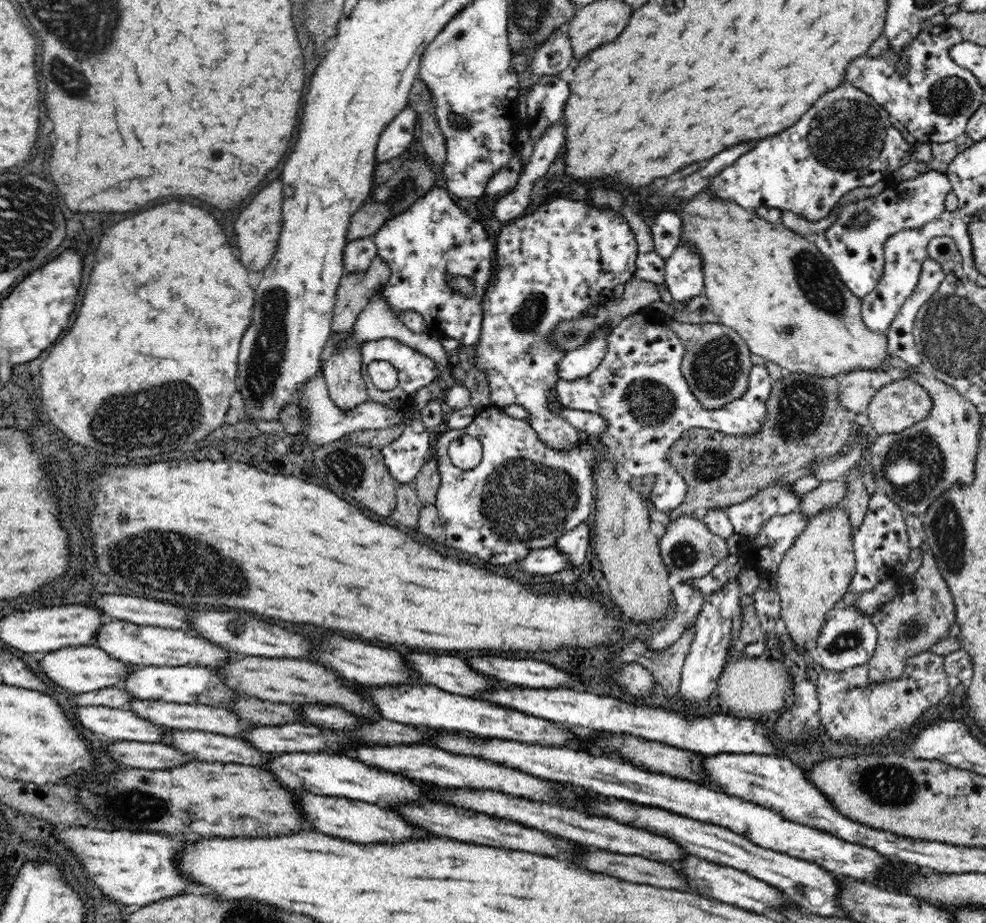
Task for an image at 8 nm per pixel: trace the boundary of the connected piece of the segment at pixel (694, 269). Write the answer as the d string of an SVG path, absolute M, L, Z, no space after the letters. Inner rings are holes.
M678 242L676 250L665 260L665 280L673 301L690 301L704 294L701 258L691 244Z

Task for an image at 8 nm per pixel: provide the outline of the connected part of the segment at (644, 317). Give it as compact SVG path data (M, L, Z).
M653 306L648 310L637 311L636 313L630 314L626 318L622 318L614 329L611 331L610 336L608 337L608 351L604 355L603 361L597 366L596 370L586 376L586 378L578 378L578 380L568 380L568 382L562 382L558 384L554 390L555 394L558 396L558 400L560 404L568 409L580 410L582 412L592 412L594 414L598 414L598 416L604 418L606 420L606 430L601 432L597 437L599 444L604 446L607 450L607 453L612 457L612 459L616 462L616 464L621 468L623 474L625 476L634 476L634 477L642 477L652 475L657 479L652 490L650 490L650 500L653 502L654 507L662 512L670 512L674 510L685 498L687 493L687 485L685 484L685 480L683 476L678 474L678 471L670 465L670 461L668 461L668 452L670 452L670 448L678 442L678 438L686 432L686 430L690 429L714 429L716 431L720 431L724 434L728 435L751 435L752 433L758 432L760 430L761 425L766 420L766 399L770 396L770 391L773 386L772 379L770 378L770 374L764 365L754 365L749 372L749 383L746 392L736 400L728 402L722 406L722 408L718 408L718 410L708 410L705 408L700 401L694 396L694 393L690 390L690 385L684 379L684 375L682 375L681 362L682 358L684 358L686 353L686 348L682 343L682 340L674 334L674 329L671 327L672 319L667 316L665 310L662 310L660 306Z

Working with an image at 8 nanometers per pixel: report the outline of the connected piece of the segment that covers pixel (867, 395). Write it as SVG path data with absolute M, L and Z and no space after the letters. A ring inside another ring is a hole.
M854 369L838 383L838 402L855 415L864 414L876 391L889 382L892 378L884 369Z

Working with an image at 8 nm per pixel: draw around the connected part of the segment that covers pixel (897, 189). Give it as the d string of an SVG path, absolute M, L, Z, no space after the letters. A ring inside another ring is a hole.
M928 171L916 178L911 178L905 181L891 181L880 194L872 197L867 197L862 200L856 200L843 204L839 210L836 210L835 222L823 233L817 233L811 237L813 243L820 249L820 252L837 270L842 283L858 298L866 297L870 292L873 292L880 283L885 267L885 257L882 255L882 246L884 242L894 236L900 230L916 229L920 226L928 224L928 222L940 218L940 215L945 210L946 195L952 191L951 182L945 173L938 171ZM864 212L870 215L868 226L855 228L849 226L849 220L858 213Z

